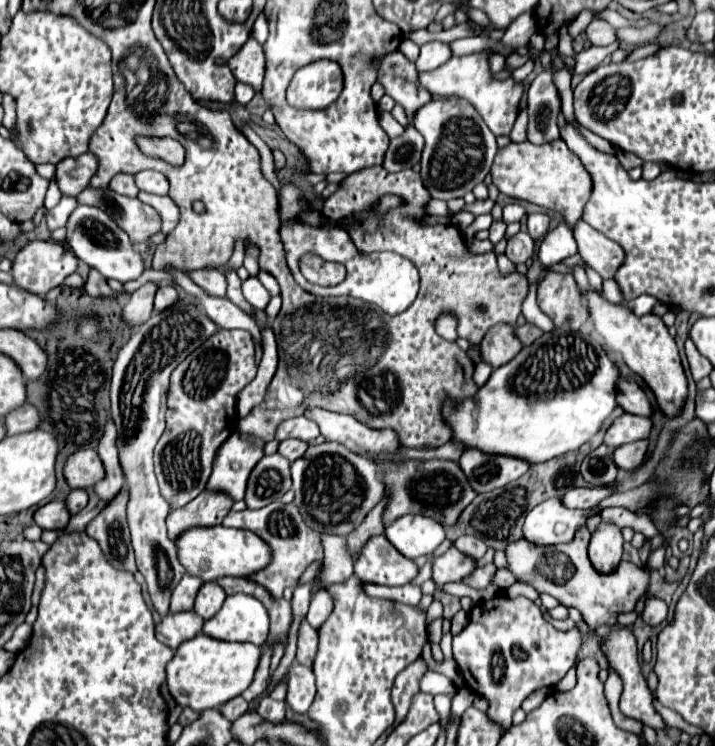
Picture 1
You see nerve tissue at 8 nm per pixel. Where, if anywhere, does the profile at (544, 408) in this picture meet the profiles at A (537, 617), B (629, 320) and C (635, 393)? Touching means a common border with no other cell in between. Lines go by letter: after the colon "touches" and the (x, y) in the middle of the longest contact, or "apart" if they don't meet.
A: apart
B: touches (604, 347)
C: touches (615, 389)

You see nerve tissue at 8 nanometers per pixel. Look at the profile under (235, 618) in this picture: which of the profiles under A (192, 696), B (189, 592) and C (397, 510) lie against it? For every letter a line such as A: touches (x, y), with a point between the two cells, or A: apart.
A: touches (230, 641)
B: apart
C: apart

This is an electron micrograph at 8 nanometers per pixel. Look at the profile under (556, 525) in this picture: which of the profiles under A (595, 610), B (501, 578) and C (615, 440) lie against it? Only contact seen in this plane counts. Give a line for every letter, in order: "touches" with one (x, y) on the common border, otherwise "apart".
A: touches (554, 543)
B: apart
C: apart

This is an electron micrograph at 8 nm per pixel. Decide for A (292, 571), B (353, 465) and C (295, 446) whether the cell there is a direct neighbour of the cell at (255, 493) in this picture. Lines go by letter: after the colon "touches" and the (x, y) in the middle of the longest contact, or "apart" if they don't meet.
A: touches (264, 505)
B: touches (291, 476)
C: touches (284, 456)

